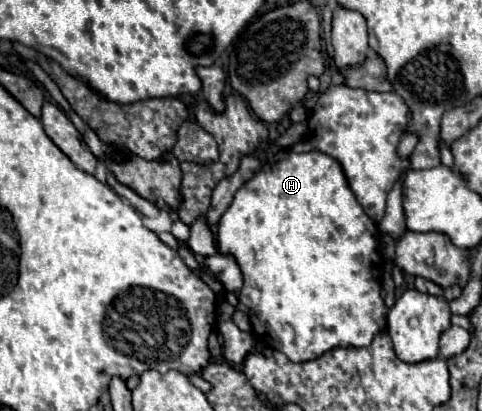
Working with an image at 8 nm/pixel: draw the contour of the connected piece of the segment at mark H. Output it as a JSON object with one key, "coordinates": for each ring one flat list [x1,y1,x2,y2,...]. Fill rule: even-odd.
{"coordinates":[[279,150,273,158,265,162,259,172,241,186,241,190,235,194,231,206,225,210,225,214,219,220,217,230,217,250,221,254,229,254,237,260,241,274,243,274,243,288,239,292,239,304,243,304,249,312,253,332,273,350,283,352,291,362,309,362,319,358,321,354,337,348,337,346,369,346,373,342,373,336,385,330,387,322,387,306,381,298,381,272,379,272,379,260,381,254,377,252,377,240,375,240,377,226,375,222,363,212,361,204,357,202,355,194,351,192,347,178,343,174,343,168,337,160,331,156,313,150,313,152,296,153,292,150]]}

